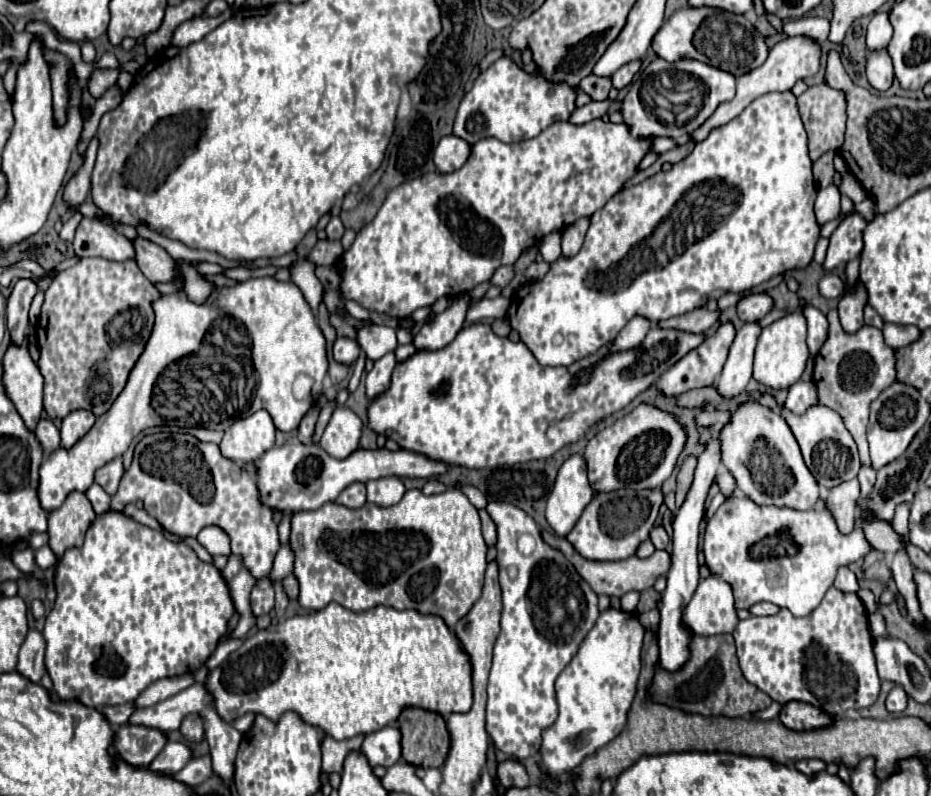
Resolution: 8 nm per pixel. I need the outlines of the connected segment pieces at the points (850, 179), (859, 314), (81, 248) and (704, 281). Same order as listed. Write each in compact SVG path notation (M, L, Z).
M847 174L847 176L841 180L839 192L841 192L843 196L849 196L855 204L857 204L857 202L861 202L861 200L867 196L867 192L863 190L863 186L861 186L861 184L857 182L857 178L855 178L855 176L851 176L851 174Z
M855 282L853 290L843 294L839 300L839 318L841 318L841 326L847 332L855 332L863 326L865 306L867 306L867 288L863 288L863 284Z
M83 218L79 222L73 248L75 248L75 254L81 258L101 256L101 258L119 260L119 262L133 258L135 254L129 238L117 234L111 226L95 218Z
M769 92L757 100L753 100L735 120L727 122L723 128L717 128L707 136L707 140L699 142L695 150L681 162L673 164L669 172L657 172L655 176L643 180L641 184L635 184L631 188L625 188L617 192L599 212L591 216L591 226L585 236L585 244L579 250L579 254L565 258L561 256L551 264L551 270L545 274L543 280L527 282L517 292L517 308L513 314L509 314L511 328L519 332L525 346L533 352L537 362L541 366L571 366L573 362L597 352L601 346L611 342L621 328L631 320L635 314L641 314L649 318L651 322L659 322L665 318L681 316L685 312L691 312L695 308L705 306L709 300L717 300L727 292L745 292L749 288L755 288L773 276L785 274L787 270L799 270L813 262L815 244L819 240L819 222L813 212L813 202L817 196L817 187L811 176L811 160L807 154L807 134L803 128L803 122L797 112L795 96L793 92Z

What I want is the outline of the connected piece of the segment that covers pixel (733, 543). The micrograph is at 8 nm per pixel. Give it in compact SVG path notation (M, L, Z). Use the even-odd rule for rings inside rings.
M733 494L709 520L703 548L705 564L711 568L711 572L723 576L733 586L737 608L751 608L755 602L767 600L777 604L779 608L789 608L793 616L807 616L819 606L825 590L833 584L837 568L863 558L871 550L871 544L863 536L861 520L855 522L855 530L849 536L843 536L839 534L833 516L825 508L813 508L807 512L775 506L759 508L747 496Z

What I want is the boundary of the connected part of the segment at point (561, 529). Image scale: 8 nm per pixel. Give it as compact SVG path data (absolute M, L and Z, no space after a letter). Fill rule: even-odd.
M581 454L569 456L557 472L557 480L545 510L547 522L557 532L557 536L569 534L585 506L591 502L593 494L595 492L587 480L587 462Z

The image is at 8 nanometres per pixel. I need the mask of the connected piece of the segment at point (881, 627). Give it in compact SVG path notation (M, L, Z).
M871 614L871 616L869 616L869 630L871 630L871 634L873 634L875 638L887 634L885 622L883 622L883 616L881 616L881 614Z

